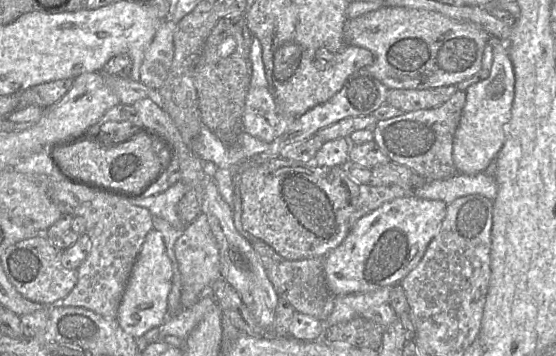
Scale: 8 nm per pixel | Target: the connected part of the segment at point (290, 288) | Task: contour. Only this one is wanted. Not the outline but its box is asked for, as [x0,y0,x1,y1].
[241,231,336,321]

